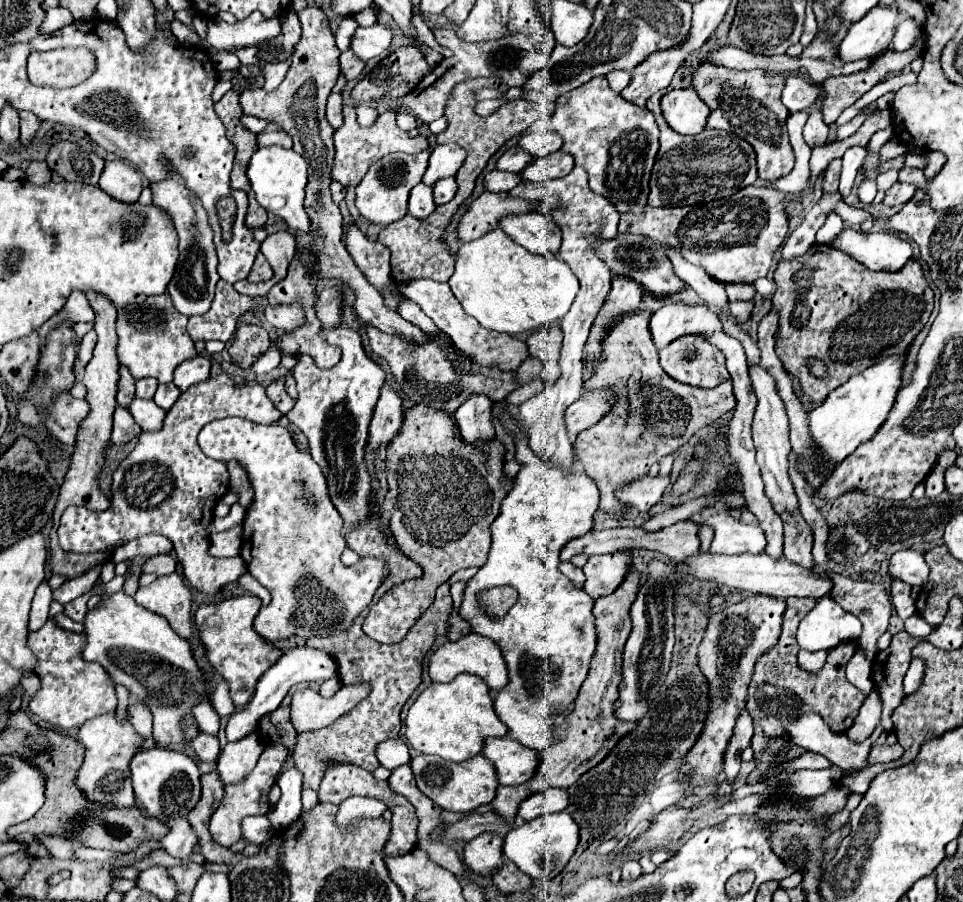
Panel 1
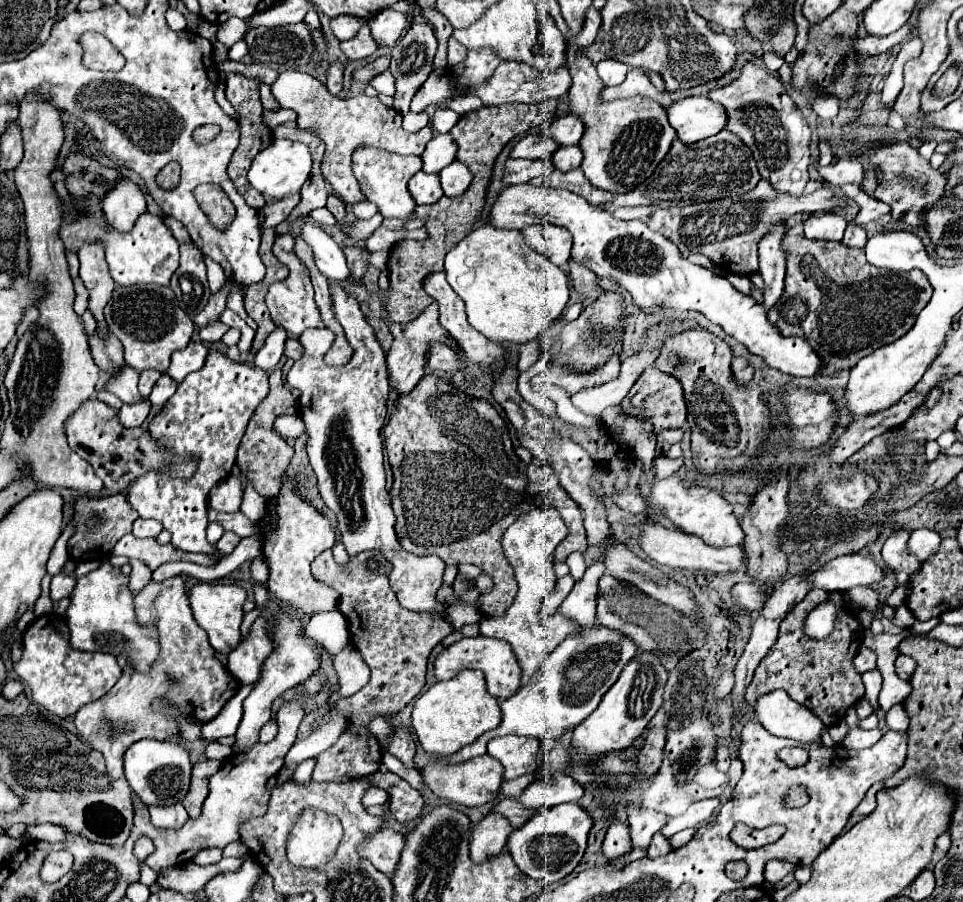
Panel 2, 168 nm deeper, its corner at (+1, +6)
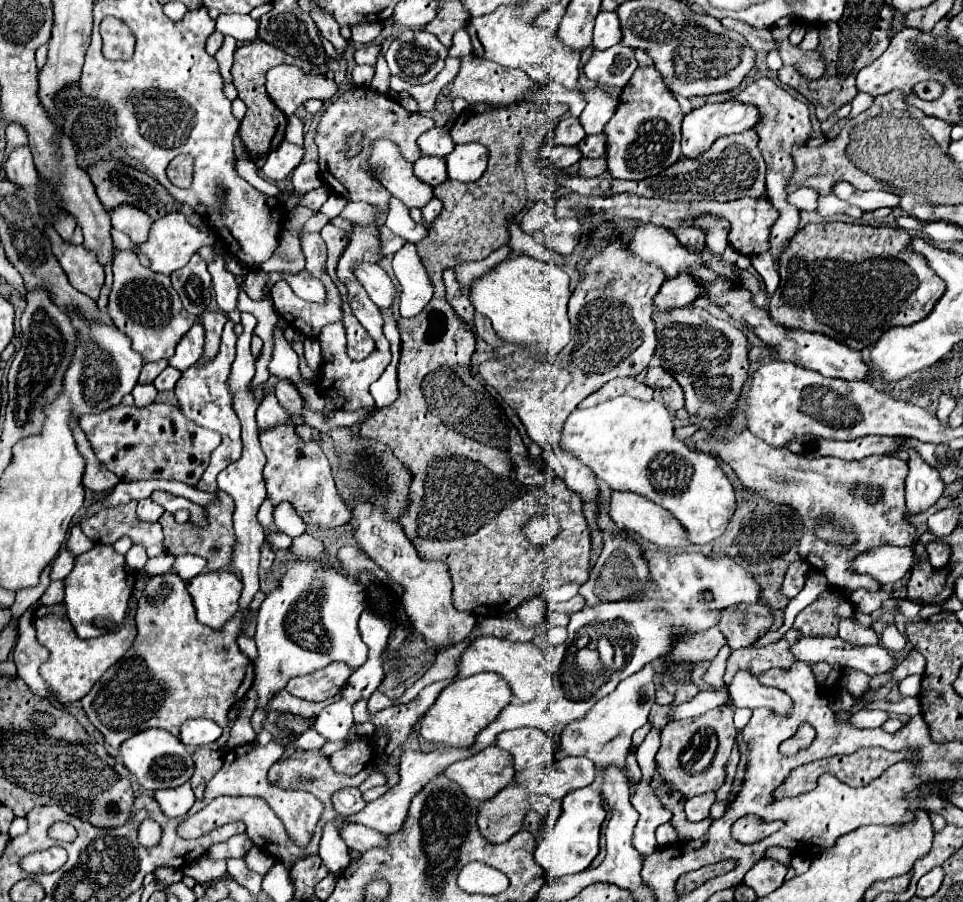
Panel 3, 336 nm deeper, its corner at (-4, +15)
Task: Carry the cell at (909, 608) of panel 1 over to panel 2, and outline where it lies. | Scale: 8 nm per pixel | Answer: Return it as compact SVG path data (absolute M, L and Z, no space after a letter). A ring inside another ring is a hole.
M899 528L887 538L883 546L883 560L889 568L895 570L899 586L905 586L921 566L921 562L907 548L909 534L911 534L909 530Z

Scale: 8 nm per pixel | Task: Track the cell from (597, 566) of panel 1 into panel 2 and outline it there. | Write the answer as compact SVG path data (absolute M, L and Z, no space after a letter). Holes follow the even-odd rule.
M595 562L591 568L587 568L585 576L575 582L569 596L559 606L561 616L565 616L571 622L577 622L581 626L593 626L595 624L595 598L597 598L597 580L605 572L603 562Z

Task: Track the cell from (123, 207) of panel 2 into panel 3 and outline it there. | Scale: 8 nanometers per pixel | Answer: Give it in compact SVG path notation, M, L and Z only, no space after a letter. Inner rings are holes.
M120 205L112 211L112 225L114 229L126 233L132 243L142 243L148 237L150 217L144 209L136 209L136 205Z

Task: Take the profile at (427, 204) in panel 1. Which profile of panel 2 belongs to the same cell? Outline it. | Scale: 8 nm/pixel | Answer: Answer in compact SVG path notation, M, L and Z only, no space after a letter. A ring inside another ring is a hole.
M423 170L409 180L409 192L417 204L433 204L443 196L439 176L425 174Z

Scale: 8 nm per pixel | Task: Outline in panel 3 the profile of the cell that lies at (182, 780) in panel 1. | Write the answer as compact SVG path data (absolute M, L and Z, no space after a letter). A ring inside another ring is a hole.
M146 729L136 733L134 737L126 739L120 747L122 763L126 769L136 777L144 791L158 791L158 789L172 789L184 785L194 771L194 761L190 749L172 733L164 729Z

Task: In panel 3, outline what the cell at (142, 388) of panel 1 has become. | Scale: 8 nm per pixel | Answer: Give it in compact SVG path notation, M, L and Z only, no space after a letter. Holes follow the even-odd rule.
M160 359L160 361L156 361L156 363L144 363L142 373L140 373L140 383L142 383L142 385L144 385L144 383L152 383L152 381L162 373L164 367L168 367L168 361L166 361L166 359Z

